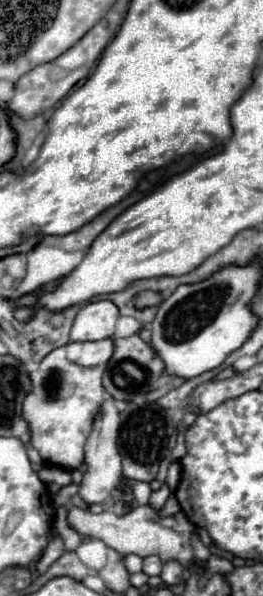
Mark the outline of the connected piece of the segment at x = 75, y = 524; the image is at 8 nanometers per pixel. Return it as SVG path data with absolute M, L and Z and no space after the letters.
M137 505L131 513L127 515L113 515L111 511L103 511L99 515L93 515L91 511L83 511L77 507L69 509L69 523L75 531L79 531L79 535L87 535L93 539L101 539L105 545L115 547L121 555L159 555L163 561L167 559L179 559L179 563L183 565L191 565L195 563L193 551L191 551L191 543L189 537L193 533L193 523L183 515L171 515L171 517L161 517L157 509L153 509L151 505Z

